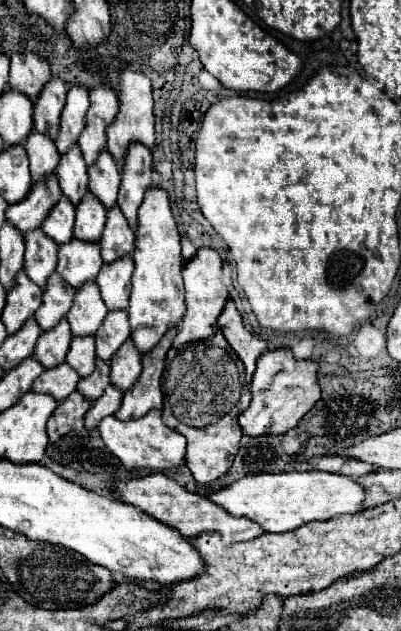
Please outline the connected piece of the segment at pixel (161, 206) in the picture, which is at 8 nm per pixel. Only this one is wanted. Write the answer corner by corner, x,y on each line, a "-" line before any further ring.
155,187
155,191
147,191
141,207
139,207
139,229
137,243
133,251
135,271
133,271
133,289
129,303
129,323
131,323
131,339
141,355
151,351
155,343
165,335
171,325
181,323
181,315
185,313
185,291
183,291
183,255
181,255
181,235
177,223
171,213
169,197
163,189

